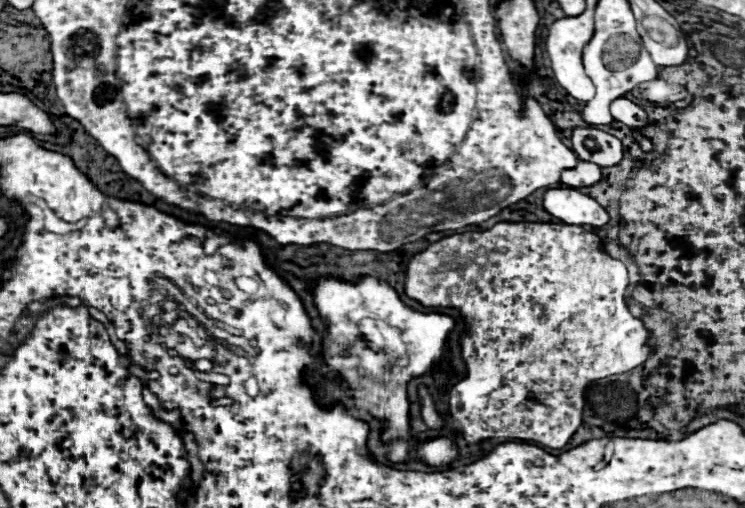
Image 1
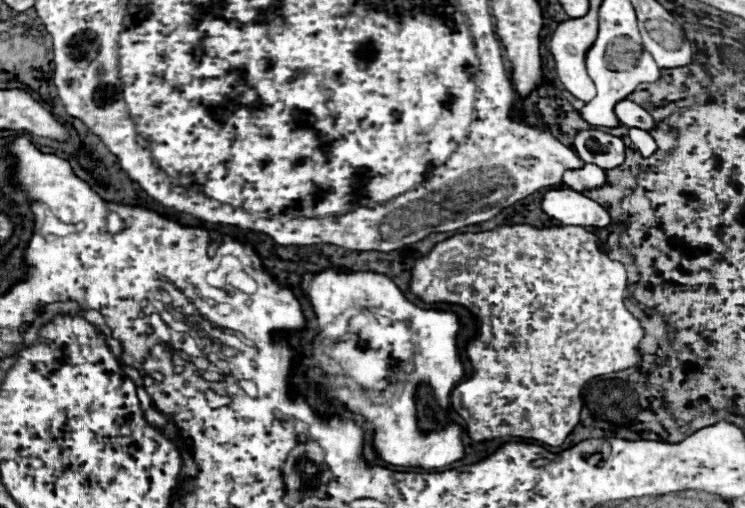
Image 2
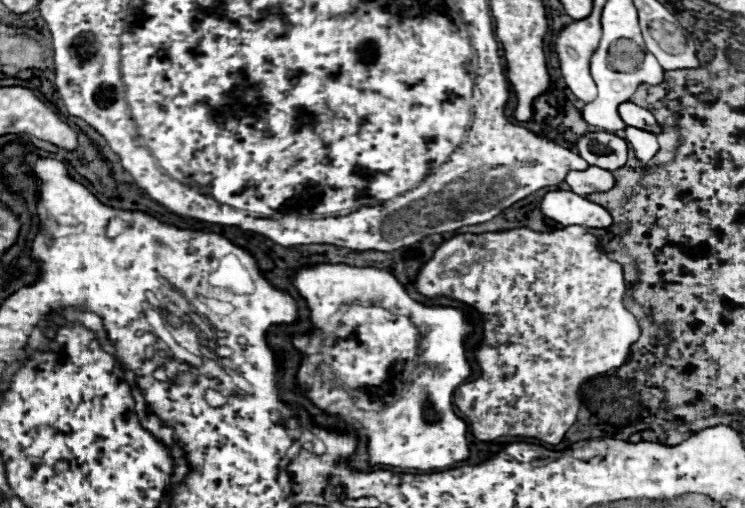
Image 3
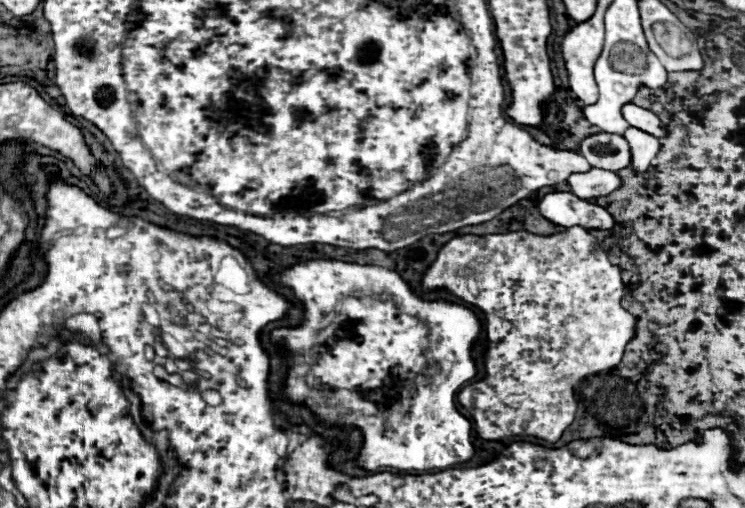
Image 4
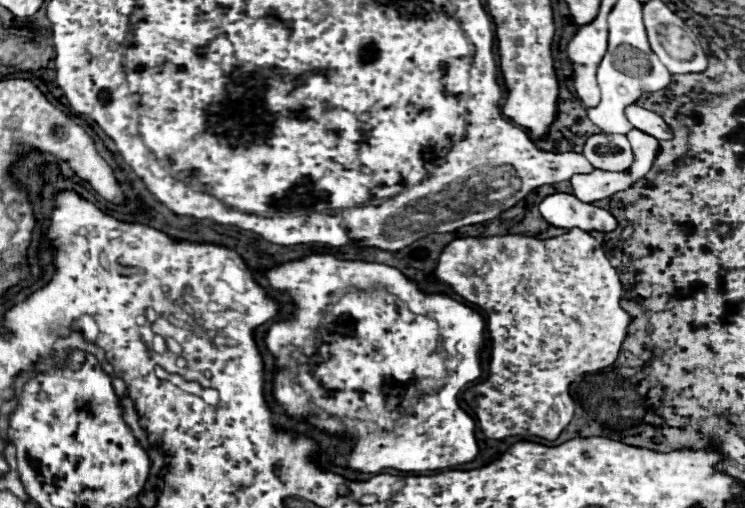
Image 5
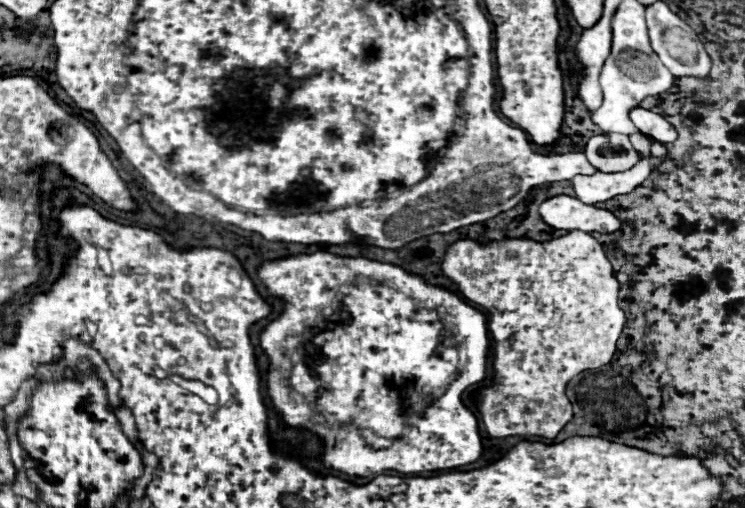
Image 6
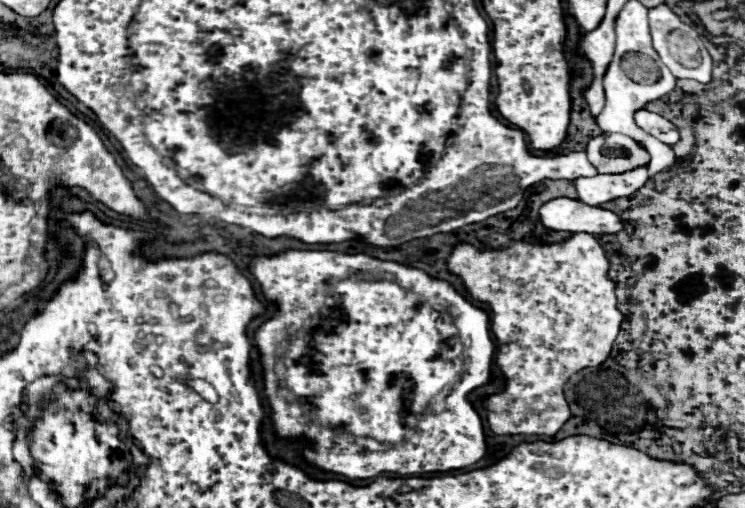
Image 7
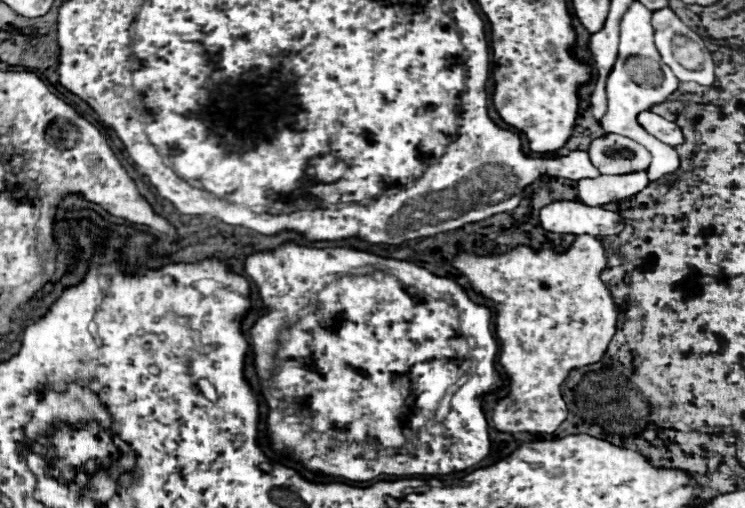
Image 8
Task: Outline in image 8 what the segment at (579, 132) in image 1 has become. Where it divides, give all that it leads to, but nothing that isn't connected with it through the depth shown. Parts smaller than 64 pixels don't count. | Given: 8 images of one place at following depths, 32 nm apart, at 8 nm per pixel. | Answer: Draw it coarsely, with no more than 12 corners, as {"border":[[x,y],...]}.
{"border":[[616,134],[596,138],[588,152],[600,174],[648,170],[644,146]]}

